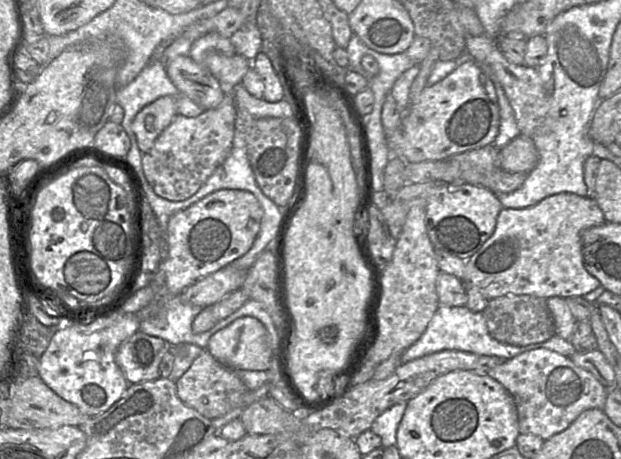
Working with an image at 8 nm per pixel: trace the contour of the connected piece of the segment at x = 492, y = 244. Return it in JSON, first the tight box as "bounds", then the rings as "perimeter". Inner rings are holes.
{"bounds":[460,192,605,301],"perimeter":[[[567,192],[550,195],[525,208],[503,207],[492,236],[469,259],[464,260],[465,270],[460,280],[466,285],[466,290],[476,287],[488,301],[507,294],[543,298],[583,297],[601,283],[584,266],[581,237],[585,230],[605,222],[603,212],[593,198]]]}

